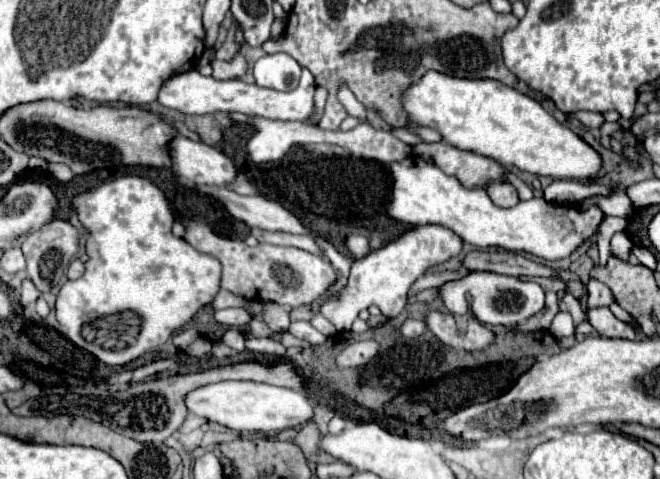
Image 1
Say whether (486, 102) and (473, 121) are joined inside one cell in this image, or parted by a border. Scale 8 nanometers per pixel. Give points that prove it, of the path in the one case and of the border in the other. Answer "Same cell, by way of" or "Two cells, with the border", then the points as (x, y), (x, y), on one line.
Same cell, by way of (477, 118)

